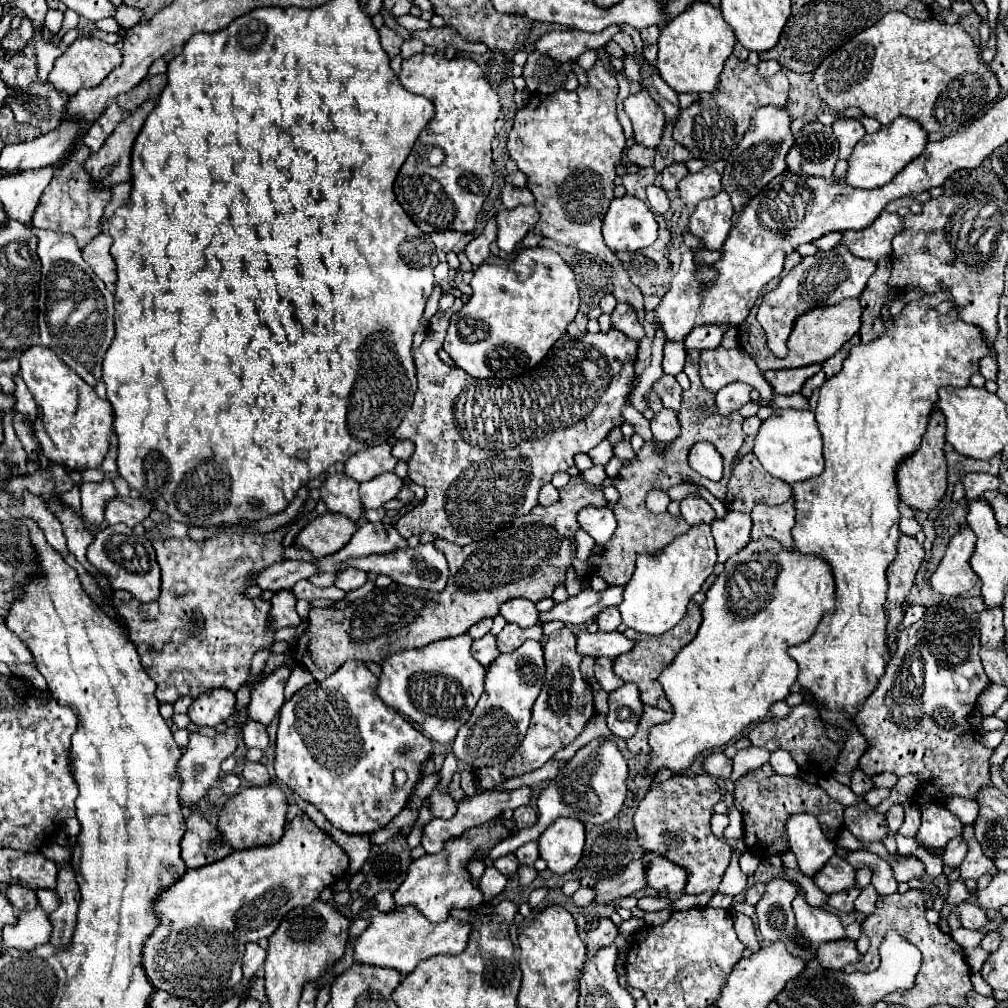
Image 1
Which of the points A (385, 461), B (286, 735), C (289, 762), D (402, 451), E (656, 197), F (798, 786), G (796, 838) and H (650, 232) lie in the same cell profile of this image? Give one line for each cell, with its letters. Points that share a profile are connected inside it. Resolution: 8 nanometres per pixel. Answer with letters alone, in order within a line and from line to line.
A
B C
D
E
F
G
H

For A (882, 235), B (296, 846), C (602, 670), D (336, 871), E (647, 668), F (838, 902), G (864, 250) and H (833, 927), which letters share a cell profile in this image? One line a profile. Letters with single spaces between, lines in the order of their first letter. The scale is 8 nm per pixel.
A G
B D
C
E
F
H

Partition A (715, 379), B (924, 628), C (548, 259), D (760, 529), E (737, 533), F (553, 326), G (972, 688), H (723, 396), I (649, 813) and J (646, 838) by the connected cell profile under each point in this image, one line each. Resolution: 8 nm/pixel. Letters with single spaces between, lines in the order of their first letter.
A
B G
C F
D
E
H
I J

